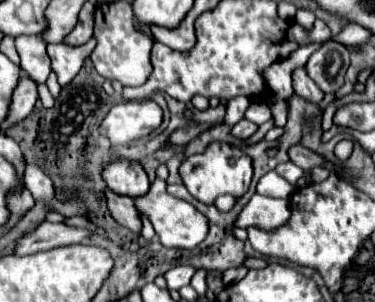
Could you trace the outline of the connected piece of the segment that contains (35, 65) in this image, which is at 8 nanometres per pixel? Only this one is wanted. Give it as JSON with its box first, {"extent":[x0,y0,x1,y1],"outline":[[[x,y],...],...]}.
{"extent":[16,36,50,82],"outline":[[[16,36],[16,50],[20,54],[20,66],[36,82],[46,82],[50,74],[50,58],[46,51],[46,42],[40,36]]]}

